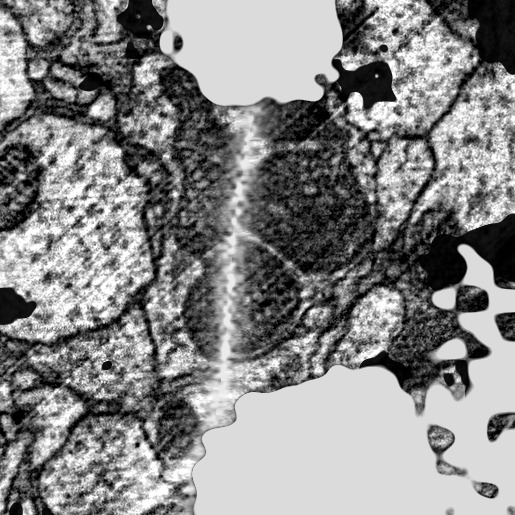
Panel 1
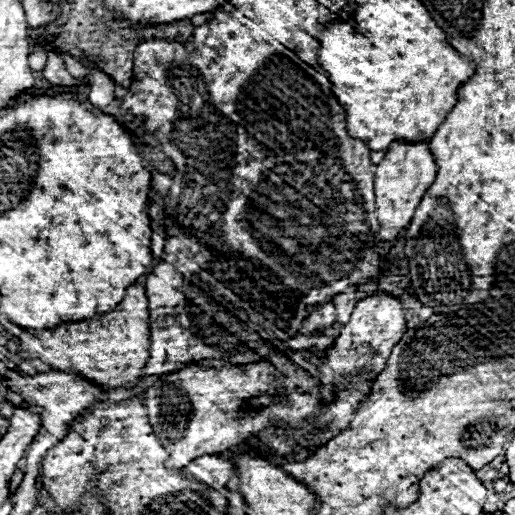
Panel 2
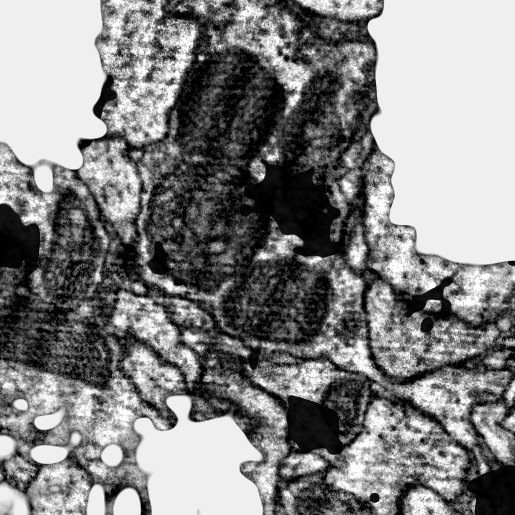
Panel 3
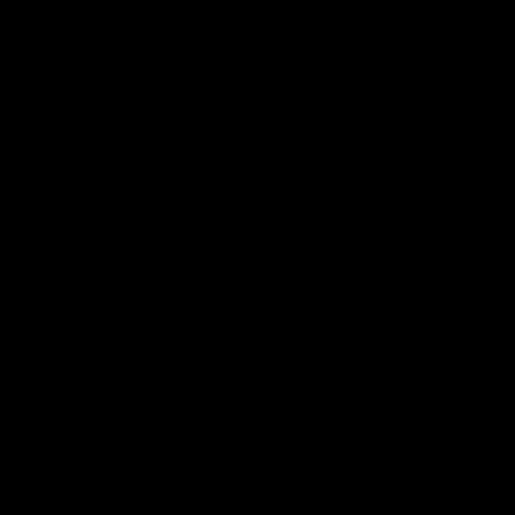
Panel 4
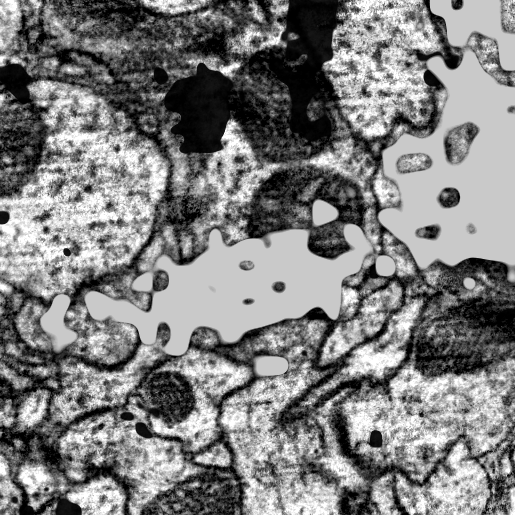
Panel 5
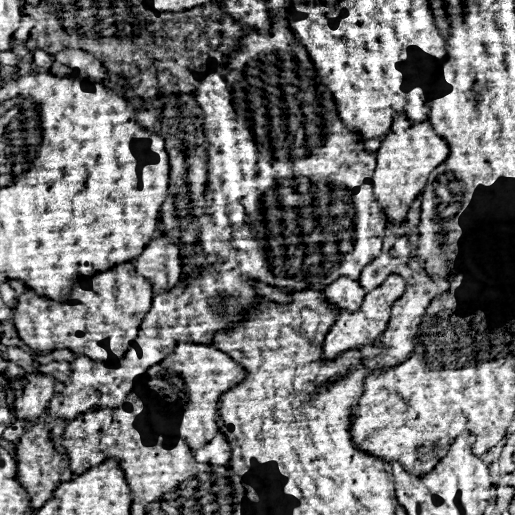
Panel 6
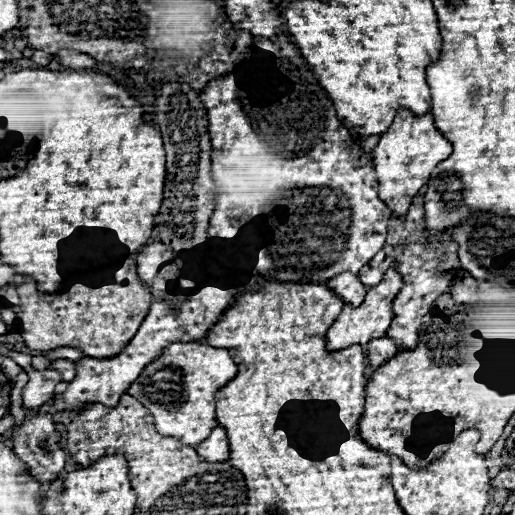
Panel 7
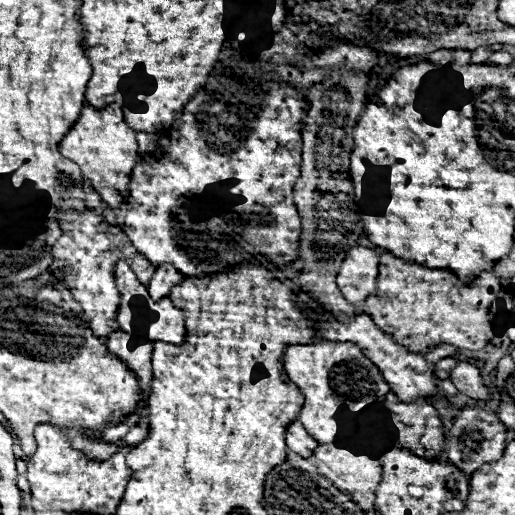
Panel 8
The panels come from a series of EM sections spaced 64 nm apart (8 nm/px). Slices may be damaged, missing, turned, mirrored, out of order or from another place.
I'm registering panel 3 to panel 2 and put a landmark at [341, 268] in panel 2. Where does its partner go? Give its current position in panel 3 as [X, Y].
[173, 268]

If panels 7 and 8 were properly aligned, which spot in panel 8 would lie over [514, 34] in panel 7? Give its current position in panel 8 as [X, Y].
[0, 34]

